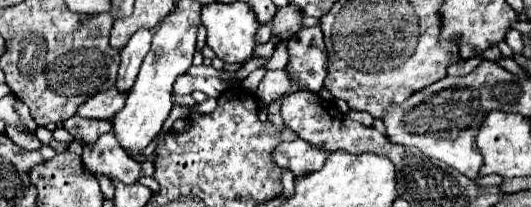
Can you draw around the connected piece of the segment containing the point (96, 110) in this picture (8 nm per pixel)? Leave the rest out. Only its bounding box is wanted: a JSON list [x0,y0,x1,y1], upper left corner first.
[77,87,125,119]

